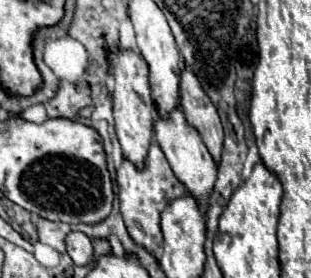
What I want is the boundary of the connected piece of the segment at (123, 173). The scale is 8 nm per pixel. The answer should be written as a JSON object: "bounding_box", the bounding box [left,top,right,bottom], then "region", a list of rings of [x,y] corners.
{"bounding_box":[117,143,185,253],"region":[[[153,143],[149,147],[145,165],[139,169],[129,159],[123,157],[123,163],[117,167],[117,185],[119,185],[119,205],[121,215],[125,219],[129,235],[143,247],[147,247],[151,253],[159,249],[159,243],[163,241],[161,229],[159,229],[159,215],[169,205],[169,201],[185,195],[183,183],[175,177],[173,169],[167,163],[167,157],[163,155],[161,147]]]}

